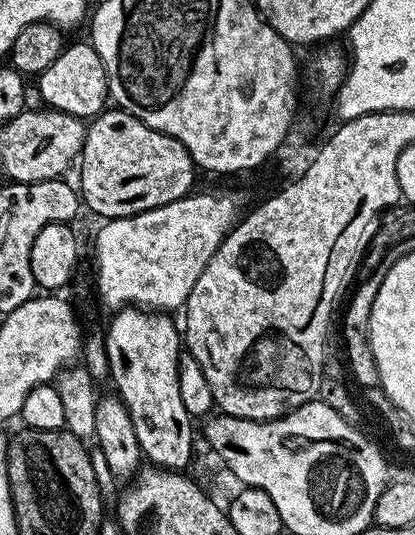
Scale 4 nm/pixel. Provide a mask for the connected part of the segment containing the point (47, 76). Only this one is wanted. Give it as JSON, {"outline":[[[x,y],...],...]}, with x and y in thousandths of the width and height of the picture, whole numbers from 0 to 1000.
{"outline":[[[166,79],[145,105],[92,144],[92,164],[104,191],[128,207],[178,215],[205,226],[253,206],[263,191],[260,146],[246,107],[222,90],[219,79]]]}

